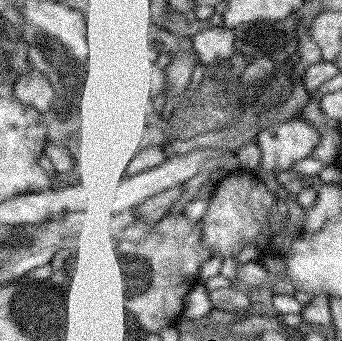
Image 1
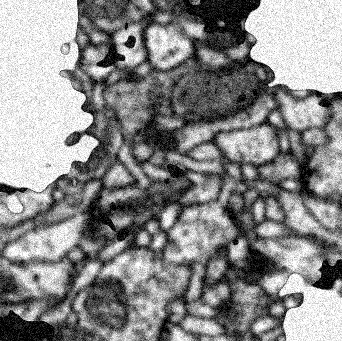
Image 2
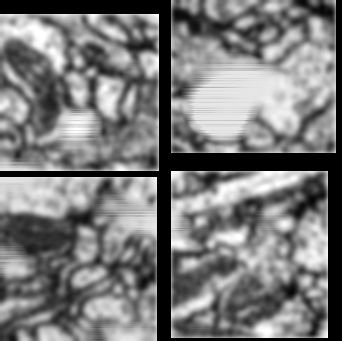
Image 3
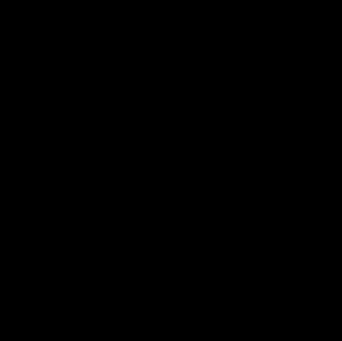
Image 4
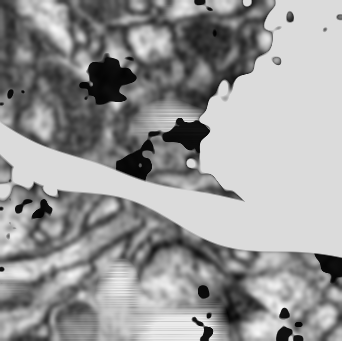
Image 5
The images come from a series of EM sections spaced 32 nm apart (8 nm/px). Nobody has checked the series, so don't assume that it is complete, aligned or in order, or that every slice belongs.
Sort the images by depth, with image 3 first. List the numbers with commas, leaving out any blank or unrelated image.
3, 1, 5, 2

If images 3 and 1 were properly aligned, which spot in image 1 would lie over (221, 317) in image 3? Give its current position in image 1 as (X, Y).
(55, 272)

